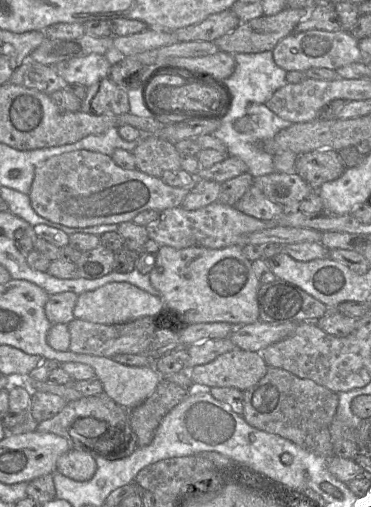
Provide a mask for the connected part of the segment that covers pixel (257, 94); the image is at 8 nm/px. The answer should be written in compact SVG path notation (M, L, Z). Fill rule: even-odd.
M272 51L260 53L234 54L235 69L225 81L232 93L232 107L222 120L220 126L212 133L226 146L229 155L242 159L253 178L273 173L273 156L262 149L262 141L272 138L280 130L291 126L293 123L280 118L267 106L267 101L282 86L287 84L287 71L279 67L274 59ZM238 115L243 115L236 125L234 120Z

